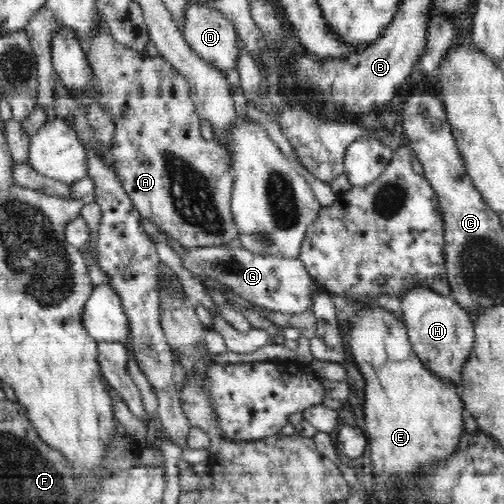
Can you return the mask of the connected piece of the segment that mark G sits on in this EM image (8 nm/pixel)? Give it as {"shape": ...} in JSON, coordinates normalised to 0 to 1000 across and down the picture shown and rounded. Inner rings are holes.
{"shape":[[[435,488],[385,490],[357,506],[361,528],[383,548],[395,548],[401,560],[433,556],[468,587],[492,595],[492,603],[575,623],[607,619],[621,603],[617,571],[623,556],[593,510],[528,508],[484,492]]]}

